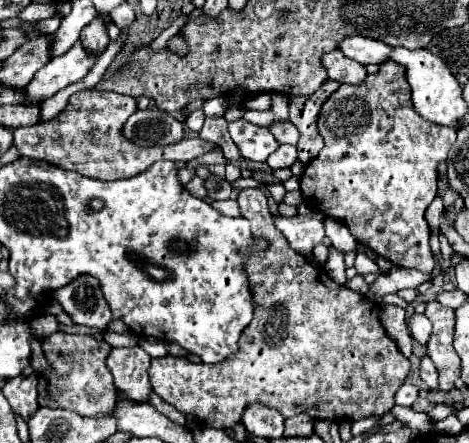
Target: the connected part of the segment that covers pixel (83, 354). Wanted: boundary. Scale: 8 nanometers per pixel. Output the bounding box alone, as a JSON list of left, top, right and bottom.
[37,332,115,418]

